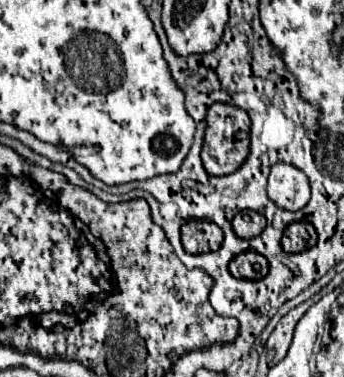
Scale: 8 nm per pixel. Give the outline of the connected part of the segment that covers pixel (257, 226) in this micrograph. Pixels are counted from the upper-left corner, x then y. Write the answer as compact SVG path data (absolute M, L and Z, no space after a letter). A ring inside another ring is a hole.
M251 209L241 211L233 217L233 231L241 239L251 239L251 237L259 235L265 229L265 225L267 225L267 219L261 213L251 211Z

